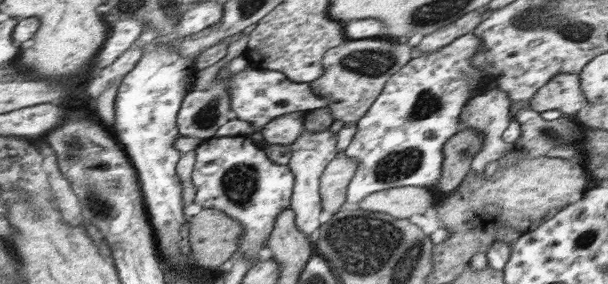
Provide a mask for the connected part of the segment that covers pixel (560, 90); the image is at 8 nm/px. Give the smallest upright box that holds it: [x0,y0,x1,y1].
[528,74,589,116]

